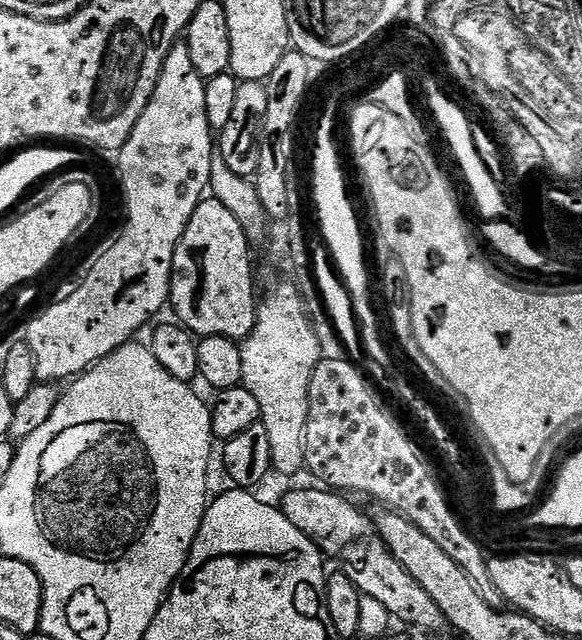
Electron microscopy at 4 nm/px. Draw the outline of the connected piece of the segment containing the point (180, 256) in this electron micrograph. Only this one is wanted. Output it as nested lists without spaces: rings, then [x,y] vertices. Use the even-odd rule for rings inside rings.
[[[204,198],[196,206],[174,255],[174,273],[170,276],[170,299],[174,312],[183,328],[199,337],[223,336],[239,342],[254,329],[258,317],[259,297],[254,297],[254,268],[250,265],[252,241],[240,226],[236,214],[218,200]]]

